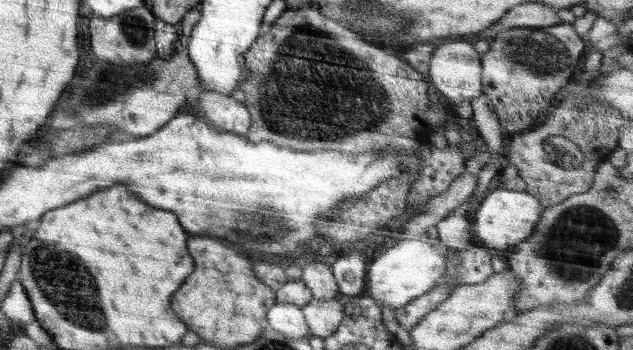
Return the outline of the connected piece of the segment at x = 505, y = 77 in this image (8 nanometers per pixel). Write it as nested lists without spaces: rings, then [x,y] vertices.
[[[562,23],[557,27],[521,27],[511,29],[490,40],[490,49],[482,54],[482,93],[493,103],[495,113],[504,132],[523,133],[531,128],[539,111],[550,110],[556,104],[555,98],[562,87],[567,85],[575,73],[585,47],[583,40],[571,24]]]

